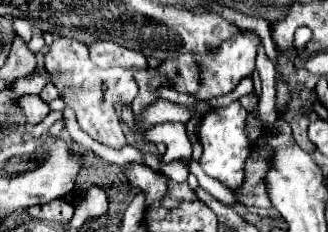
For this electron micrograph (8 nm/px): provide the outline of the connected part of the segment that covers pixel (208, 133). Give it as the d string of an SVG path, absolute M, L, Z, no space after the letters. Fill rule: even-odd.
M235 101L223 109L207 111L203 115L201 127L199 127L199 141L203 145L203 157L199 163L209 177L215 177L229 189L239 189L243 185L243 165L251 151L249 137L245 135L247 115L249 115L249 111L245 107L241 107L239 101Z

